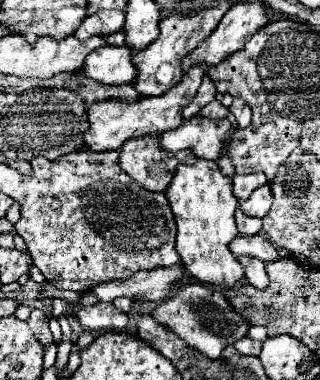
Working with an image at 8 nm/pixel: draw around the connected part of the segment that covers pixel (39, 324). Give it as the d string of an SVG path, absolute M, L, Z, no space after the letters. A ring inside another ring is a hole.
M34 309L34 311L30 313L28 327L32 329L32 333L36 335L36 339L38 339L42 345L50 345L50 343L52 343L52 333L50 333L50 329L48 329L48 315L46 315L42 309Z

